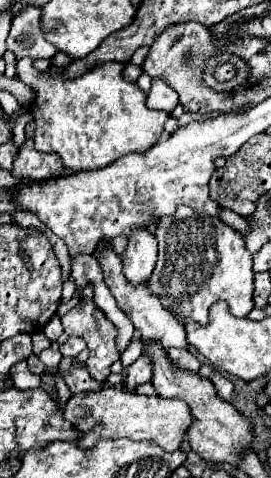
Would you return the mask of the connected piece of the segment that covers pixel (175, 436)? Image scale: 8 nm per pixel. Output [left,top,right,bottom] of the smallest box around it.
[65,387,195,451]

